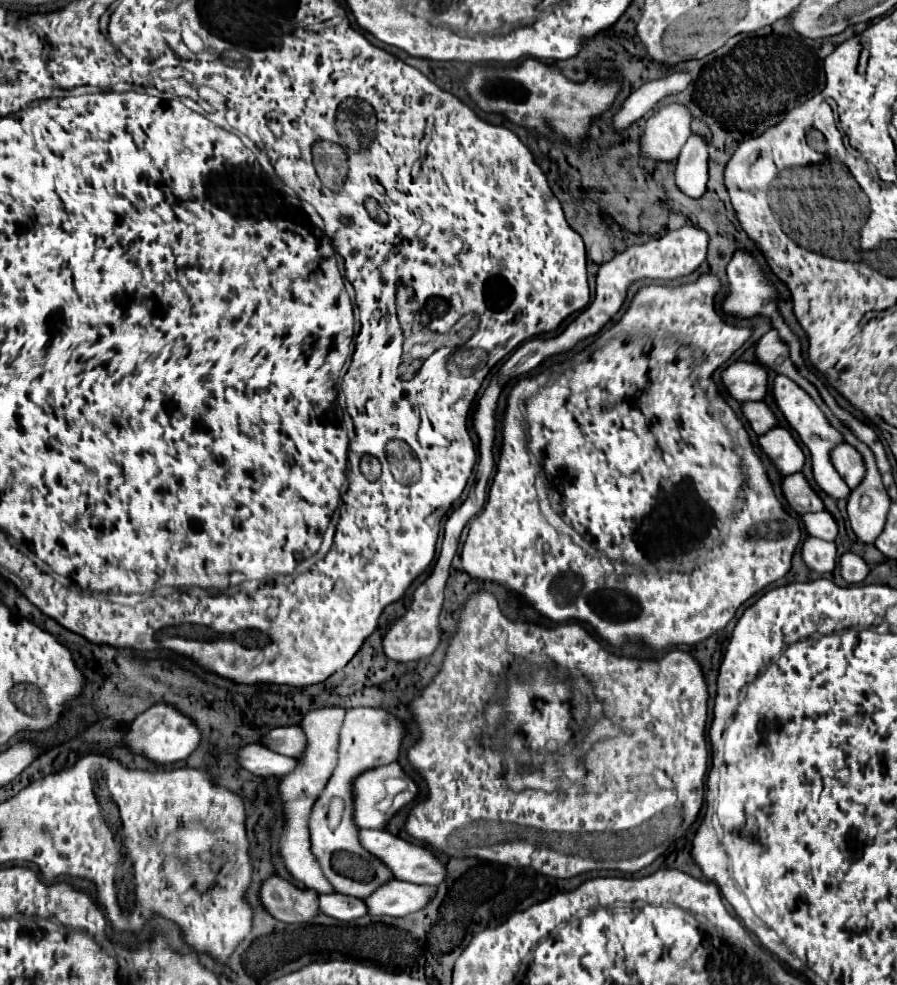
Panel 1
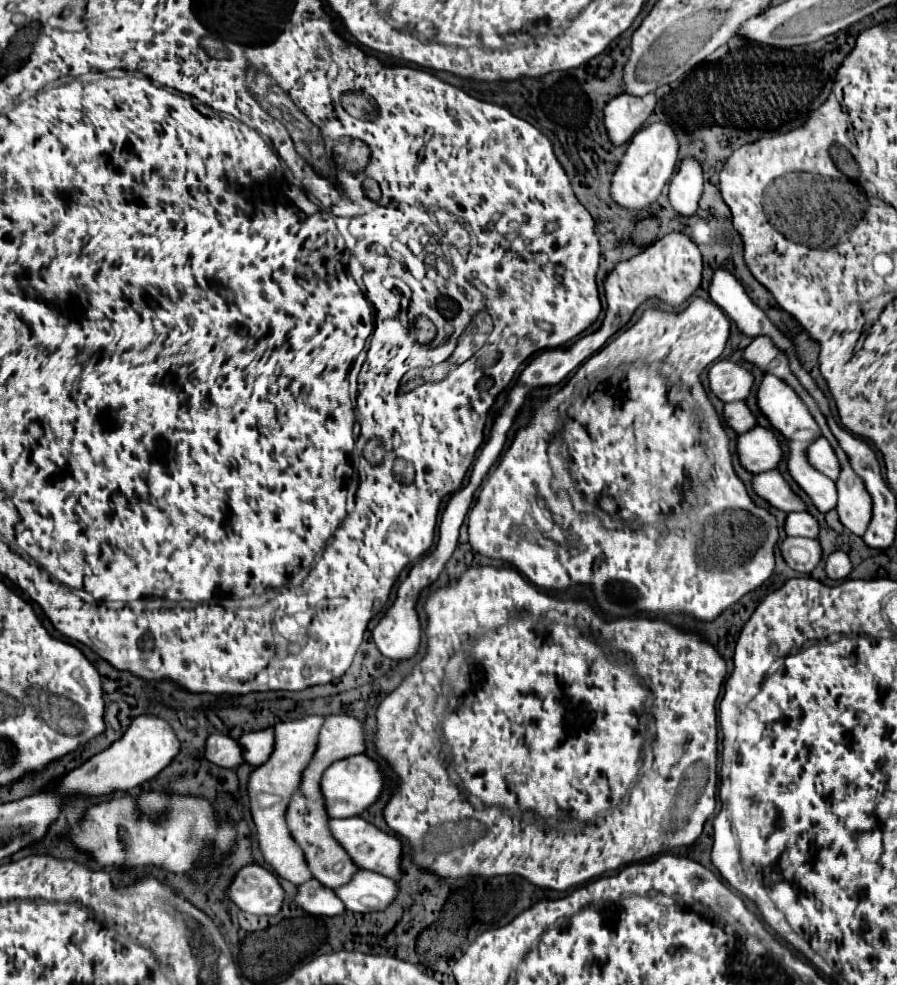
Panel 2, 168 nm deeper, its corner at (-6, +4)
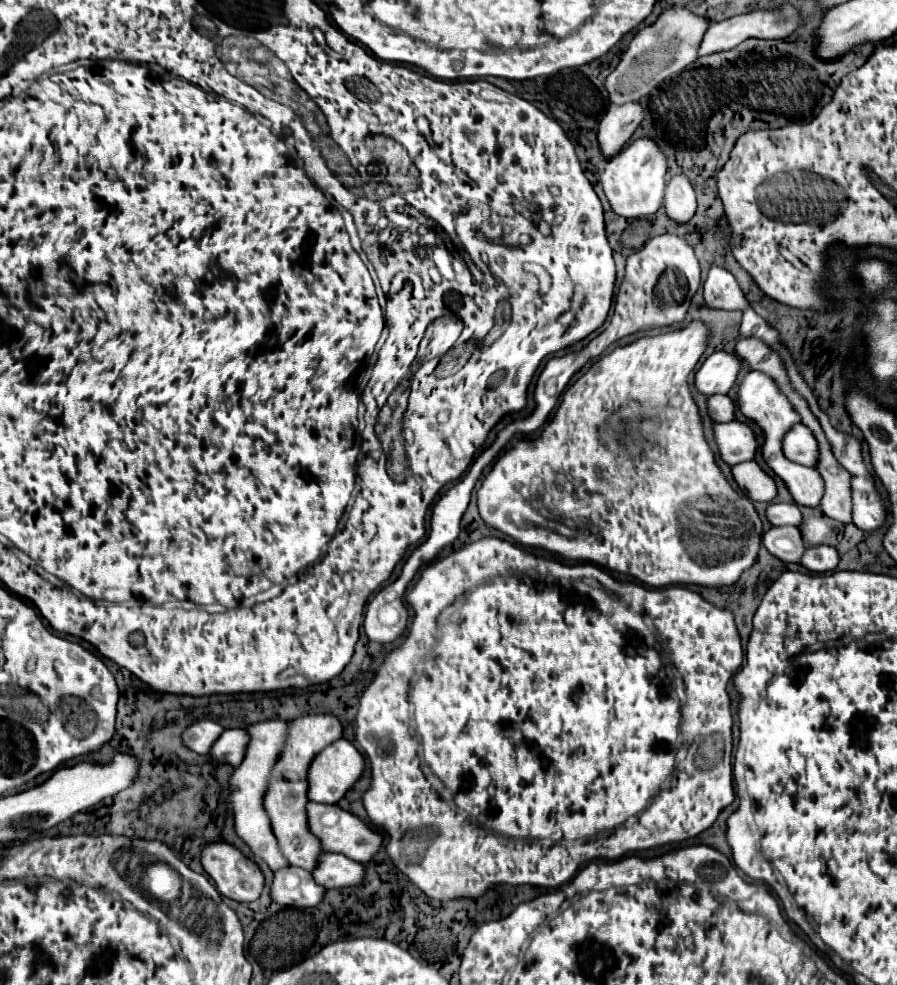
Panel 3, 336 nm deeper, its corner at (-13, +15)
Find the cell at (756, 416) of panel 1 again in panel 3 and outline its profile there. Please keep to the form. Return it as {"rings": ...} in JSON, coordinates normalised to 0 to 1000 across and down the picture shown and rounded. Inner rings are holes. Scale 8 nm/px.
{"rings":[[[794,401],[789,405],[789,421],[794,427],[800,427],[800,429],[809,429],[809,427],[816,427],[818,425],[818,407],[809,401]]]}

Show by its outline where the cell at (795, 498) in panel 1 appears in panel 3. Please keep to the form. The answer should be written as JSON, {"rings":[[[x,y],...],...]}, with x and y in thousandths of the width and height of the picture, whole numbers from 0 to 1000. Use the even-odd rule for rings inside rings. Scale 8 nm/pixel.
{"rings":[[[832,468],[832,470],[823,470],[814,476],[821,492],[834,503],[838,505],[838,509],[852,509],[858,511],[865,505],[865,492],[863,486],[856,484],[845,470],[841,468]]]}

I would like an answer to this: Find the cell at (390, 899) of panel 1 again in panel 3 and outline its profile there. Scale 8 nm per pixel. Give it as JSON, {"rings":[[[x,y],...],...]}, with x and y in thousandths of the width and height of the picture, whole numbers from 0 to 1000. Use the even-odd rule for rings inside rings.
{"rings":[[[357,866],[348,890],[363,903],[395,901],[406,894],[406,878],[377,866]]]}

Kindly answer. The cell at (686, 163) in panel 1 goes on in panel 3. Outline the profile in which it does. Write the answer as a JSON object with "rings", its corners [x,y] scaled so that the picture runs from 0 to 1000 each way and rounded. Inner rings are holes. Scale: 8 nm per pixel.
{"rings":[[[763,178],[751,180],[742,188],[740,214],[756,228],[767,226],[771,222],[771,218],[776,216],[776,198],[774,198],[774,192],[771,192],[767,180],[763,180]]]}

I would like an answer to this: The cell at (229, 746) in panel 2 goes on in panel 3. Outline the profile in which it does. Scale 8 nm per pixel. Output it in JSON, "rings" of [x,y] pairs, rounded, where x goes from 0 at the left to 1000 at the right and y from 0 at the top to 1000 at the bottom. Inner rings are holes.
{"rings":[[[225,730],[225,732],[216,732],[212,738],[205,740],[203,744],[203,754],[205,758],[214,760],[221,766],[230,766],[232,760],[236,758],[236,752],[241,752],[241,748],[245,748],[250,740],[245,736],[241,736],[234,730]]]}

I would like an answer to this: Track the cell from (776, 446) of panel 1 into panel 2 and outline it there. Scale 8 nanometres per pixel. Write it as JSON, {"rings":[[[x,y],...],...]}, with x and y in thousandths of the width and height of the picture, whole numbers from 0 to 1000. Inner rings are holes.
{"rings":[[[842,432],[839,437],[826,441],[822,445],[822,459],[826,471],[839,481],[866,477],[868,471],[875,467],[871,447],[860,435],[851,432]]]}

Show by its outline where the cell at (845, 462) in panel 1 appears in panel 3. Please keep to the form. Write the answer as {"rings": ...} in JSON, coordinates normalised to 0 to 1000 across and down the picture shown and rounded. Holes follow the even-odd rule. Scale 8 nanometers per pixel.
{"rings":[[[892,429],[883,431],[872,446],[872,460],[876,466],[885,470],[907,474],[910,472],[910,448],[903,436]]]}

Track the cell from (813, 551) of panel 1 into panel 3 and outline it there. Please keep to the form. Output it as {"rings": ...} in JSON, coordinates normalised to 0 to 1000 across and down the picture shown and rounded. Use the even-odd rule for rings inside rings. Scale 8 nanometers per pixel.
{"rings":[[[858,535],[849,545],[849,553],[874,572],[890,572],[896,561],[890,535]]]}

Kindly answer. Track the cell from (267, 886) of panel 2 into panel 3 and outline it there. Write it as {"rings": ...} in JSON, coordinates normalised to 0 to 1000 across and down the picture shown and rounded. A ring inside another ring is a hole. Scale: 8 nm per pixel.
{"rings":[[[232,856],[225,860],[223,876],[250,911],[274,917],[290,911],[294,898],[292,884],[263,860],[254,856]]]}

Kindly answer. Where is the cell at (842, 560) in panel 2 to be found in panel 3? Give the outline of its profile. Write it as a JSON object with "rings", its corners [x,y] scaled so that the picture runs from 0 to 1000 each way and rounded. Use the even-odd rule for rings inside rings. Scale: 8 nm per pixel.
{"rings":[[[923,553],[901,555],[892,568],[892,574],[899,576],[901,580],[907,580],[907,582],[921,582],[921,580],[932,578],[934,561],[930,555],[923,555]]]}

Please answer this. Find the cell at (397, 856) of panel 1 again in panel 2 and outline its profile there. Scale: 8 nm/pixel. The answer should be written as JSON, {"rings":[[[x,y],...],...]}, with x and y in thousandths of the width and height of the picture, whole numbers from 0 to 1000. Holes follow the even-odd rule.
{"rings":[[[405,830],[369,832],[369,845],[371,845],[373,853],[380,855],[380,859],[389,865],[389,869],[394,871],[394,875],[400,877],[402,881],[423,885],[423,887],[434,889],[438,893],[447,893],[449,891],[449,883],[447,883],[449,859],[447,859],[447,853],[443,849],[436,849],[431,845],[425,845],[423,841],[418,841],[416,837],[411,837]]]}

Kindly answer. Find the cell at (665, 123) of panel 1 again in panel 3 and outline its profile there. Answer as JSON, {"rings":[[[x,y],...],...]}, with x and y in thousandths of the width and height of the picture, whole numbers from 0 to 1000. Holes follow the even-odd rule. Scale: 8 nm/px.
{"rings":[[[718,139],[705,143],[698,151],[678,163],[673,176],[669,178],[669,186],[687,218],[698,222],[716,222],[720,218],[729,218],[736,212],[742,190],[740,178],[742,159],[736,155],[736,151],[731,151],[731,143]]]}

